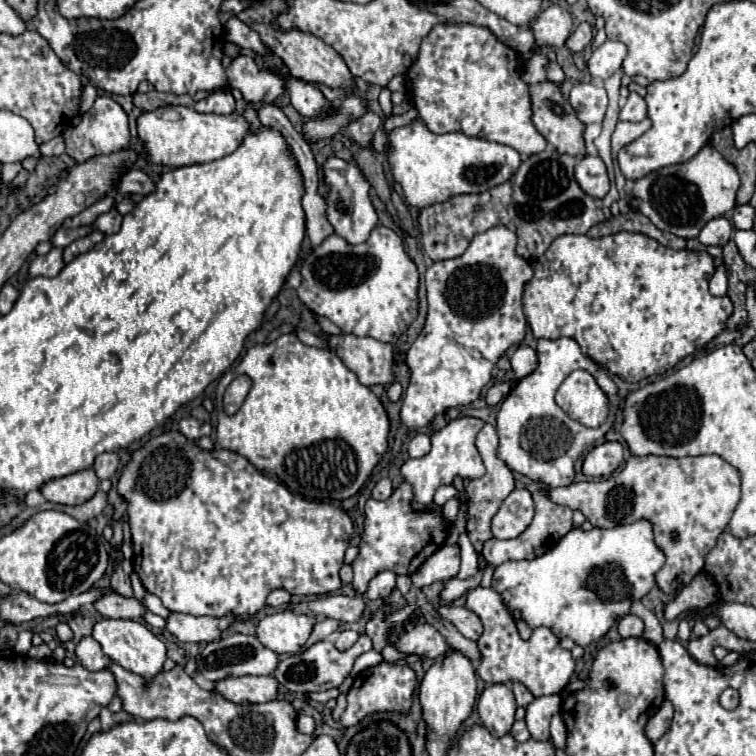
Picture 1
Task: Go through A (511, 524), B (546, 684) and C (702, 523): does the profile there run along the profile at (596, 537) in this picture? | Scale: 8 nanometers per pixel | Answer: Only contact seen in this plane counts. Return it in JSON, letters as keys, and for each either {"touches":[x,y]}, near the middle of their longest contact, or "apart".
{"A":"apart","B":{"touches":[503,602]},"C":{"touches":[653,536]}}

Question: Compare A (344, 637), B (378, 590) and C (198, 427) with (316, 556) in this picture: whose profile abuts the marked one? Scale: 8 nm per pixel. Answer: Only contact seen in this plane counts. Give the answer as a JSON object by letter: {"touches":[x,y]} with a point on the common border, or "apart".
{"A":"apart","B":"apart","C":{"touches":[184,435]}}

